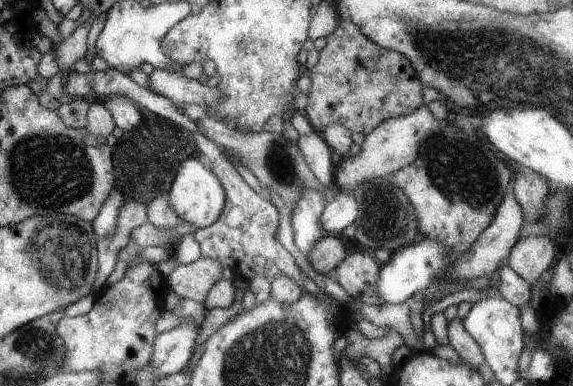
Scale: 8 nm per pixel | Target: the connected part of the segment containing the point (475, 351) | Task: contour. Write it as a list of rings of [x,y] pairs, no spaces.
[[[453,318],[446,323],[448,344],[467,365],[471,365],[473,369],[479,367],[479,363],[484,361],[481,348],[469,337],[469,333],[465,331],[463,324],[457,318]]]

